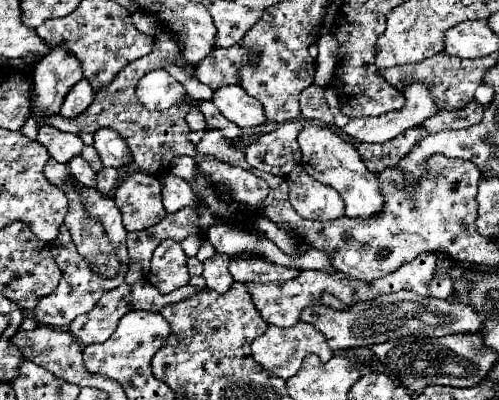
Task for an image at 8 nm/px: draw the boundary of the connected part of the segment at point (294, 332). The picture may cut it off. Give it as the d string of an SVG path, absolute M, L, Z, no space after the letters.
M298 322L296 326L292 328L278 328L278 326L268 326L268 330L258 336L254 342L252 342L252 358L268 372L288 380L292 378L300 368L302 368L302 362L306 356L310 354L318 354L322 362L330 360L332 358L332 350L330 346L326 344L326 338L312 328L312 324L306 324L306 322Z

